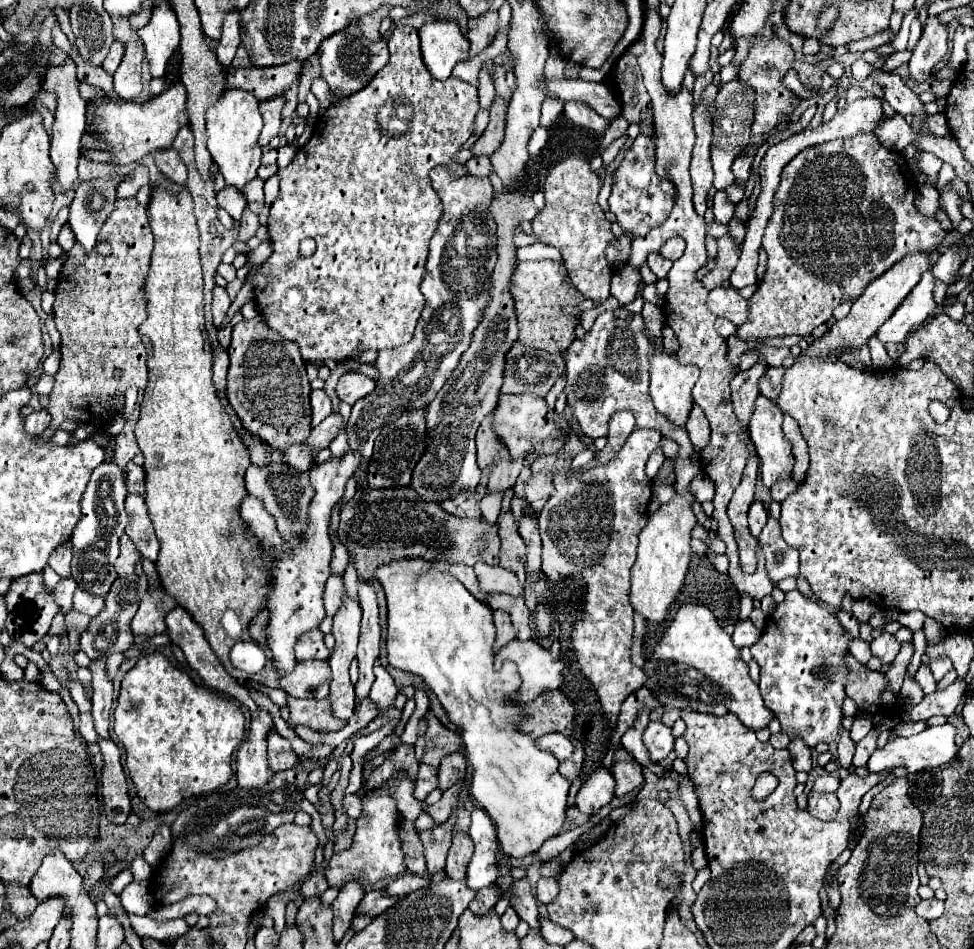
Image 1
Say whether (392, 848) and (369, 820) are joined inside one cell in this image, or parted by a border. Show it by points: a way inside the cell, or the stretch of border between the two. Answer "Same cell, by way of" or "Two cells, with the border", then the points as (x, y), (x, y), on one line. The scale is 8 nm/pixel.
Same cell, by way of (394, 851), (382, 852)

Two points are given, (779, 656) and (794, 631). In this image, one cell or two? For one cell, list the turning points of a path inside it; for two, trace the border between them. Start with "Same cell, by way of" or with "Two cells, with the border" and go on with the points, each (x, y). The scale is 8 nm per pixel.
Same cell, by way of (786, 632)

